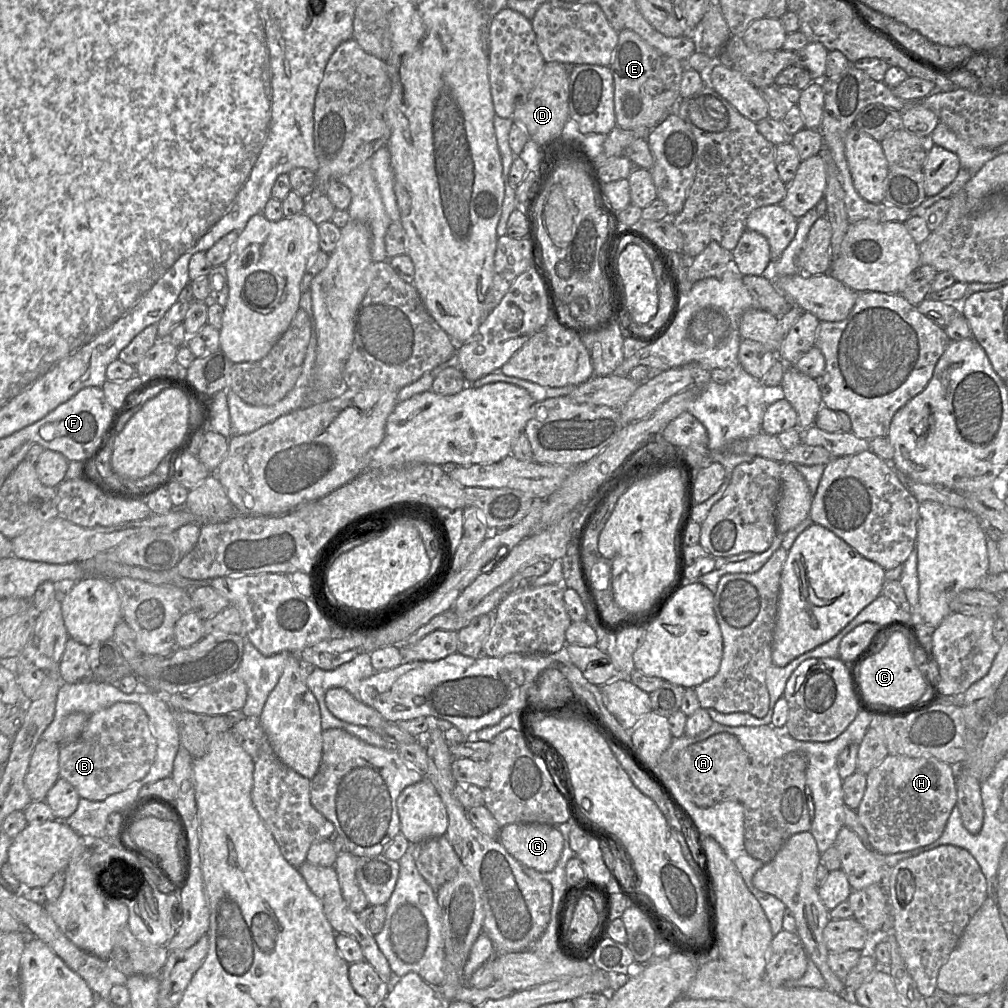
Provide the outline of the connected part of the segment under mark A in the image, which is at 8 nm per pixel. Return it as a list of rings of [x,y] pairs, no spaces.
[[[722,732],[714,734],[698,743],[692,743],[673,755],[671,762],[671,777],[691,796],[692,801],[699,807],[711,807],[724,801],[737,801],[744,808],[744,846],[747,853],[755,859],[767,863],[771,861],[777,852],[782,848],[788,838],[796,833],[810,831],[815,816],[814,801],[810,788],[807,786],[806,769],[808,767],[808,757],[802,751],[791,751],[780,758],[773,760],[766,766],[752,765],[746,751],[742,747],[738,738],[730,733]]]

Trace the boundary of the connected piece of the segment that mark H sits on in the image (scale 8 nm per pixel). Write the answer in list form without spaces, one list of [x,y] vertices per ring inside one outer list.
[[[889,754],[866,775],[866,789],[856,810],[871,848],[881,855],[910,851],[938,840],[950,814],[957,806],[956,769],[935,757],[912,758]]]

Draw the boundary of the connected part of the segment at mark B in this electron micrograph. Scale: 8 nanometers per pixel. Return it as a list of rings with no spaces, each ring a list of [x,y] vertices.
[[[117,702],[109,708],[90,715],[83,732],[76,740],[60,744],[59,774],[76,788],[81,798],[102,801],[144,778],[155,757],[156,740],[145,710],[137,703]]]

